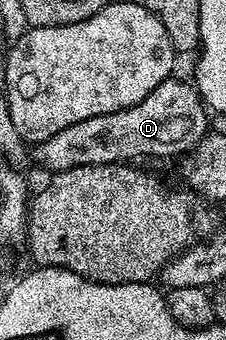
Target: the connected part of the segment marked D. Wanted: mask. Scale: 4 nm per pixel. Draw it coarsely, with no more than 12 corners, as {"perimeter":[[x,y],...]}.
{"perimeter":[[193,82],[76,121],[32,151],[46,173],[190,152],[208,134]]}

